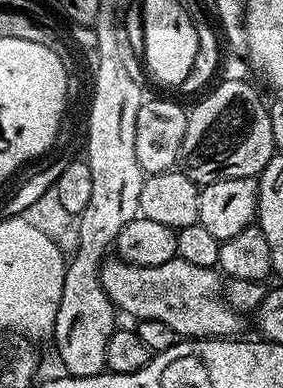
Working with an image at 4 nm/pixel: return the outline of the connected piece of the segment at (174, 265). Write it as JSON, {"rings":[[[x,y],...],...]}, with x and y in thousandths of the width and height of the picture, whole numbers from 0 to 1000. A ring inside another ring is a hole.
{"rings":[[[625,660],[555,683],[389,670],[353,686],[353,727],[428,809],[456,807],[481,827],[562,822],[650,874],[806,874],[845,861],[852,809],[792,773],[784,714],[760,691],[678,686]]]}

